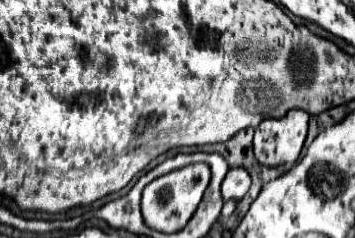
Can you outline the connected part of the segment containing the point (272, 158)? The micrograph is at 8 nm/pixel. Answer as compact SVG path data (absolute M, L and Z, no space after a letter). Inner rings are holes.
M292 109L280 119L264 119L254 133L254 155L262 165L294 165L308 131L308 113Z

